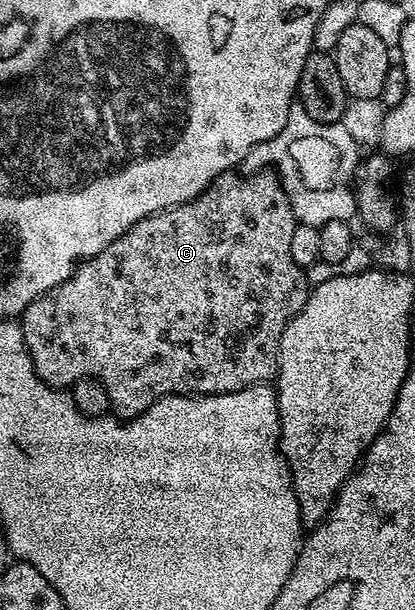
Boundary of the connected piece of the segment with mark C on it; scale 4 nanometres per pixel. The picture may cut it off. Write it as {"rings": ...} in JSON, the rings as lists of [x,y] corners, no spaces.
{"rings":[[[238,171],[224,172],[214,180],[195,200],[168,208],[156,216],[134,224],[121,238],[117,238],[101,254],[91,256],[76,267],[69,279],[37,298],[26,308],[21,317],[23,341],[35,367],[35,373],[48,388],[70,389],[79,380],[98,380],[111,403],[110,411],[116,417],[130,422],[149,406],[166,396],[209,396],[217,392],[240,392],[254,384],[265,384],[276,379],[279,370],[279,343],[285,326],[300,312],[307,301],[309,287],[304,269],[293,260],[292,237],[297,221],[286,196],[259,192],[259,188],[247,176]]]}

